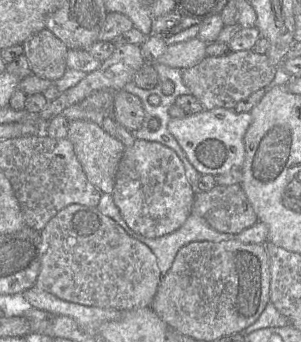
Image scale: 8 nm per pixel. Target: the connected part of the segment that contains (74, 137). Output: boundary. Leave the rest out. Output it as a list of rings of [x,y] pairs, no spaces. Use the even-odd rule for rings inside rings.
[[[89,120],[70,121],[67,139],[72,143],[75,155],[88,180],[102,193],[112,194],[125,145],[116,137],[109,135],[100,125]]]

